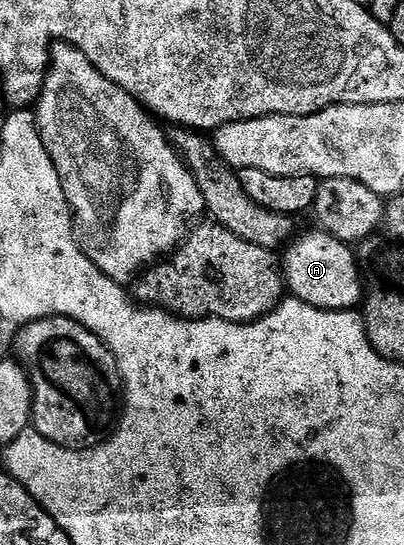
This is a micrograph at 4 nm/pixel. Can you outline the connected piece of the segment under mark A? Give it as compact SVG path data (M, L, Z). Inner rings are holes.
M314 229L308 234L300 233L282 251L281 273L290 297L300 298L318 310L355 310L365 294L356 251L326 230Z

